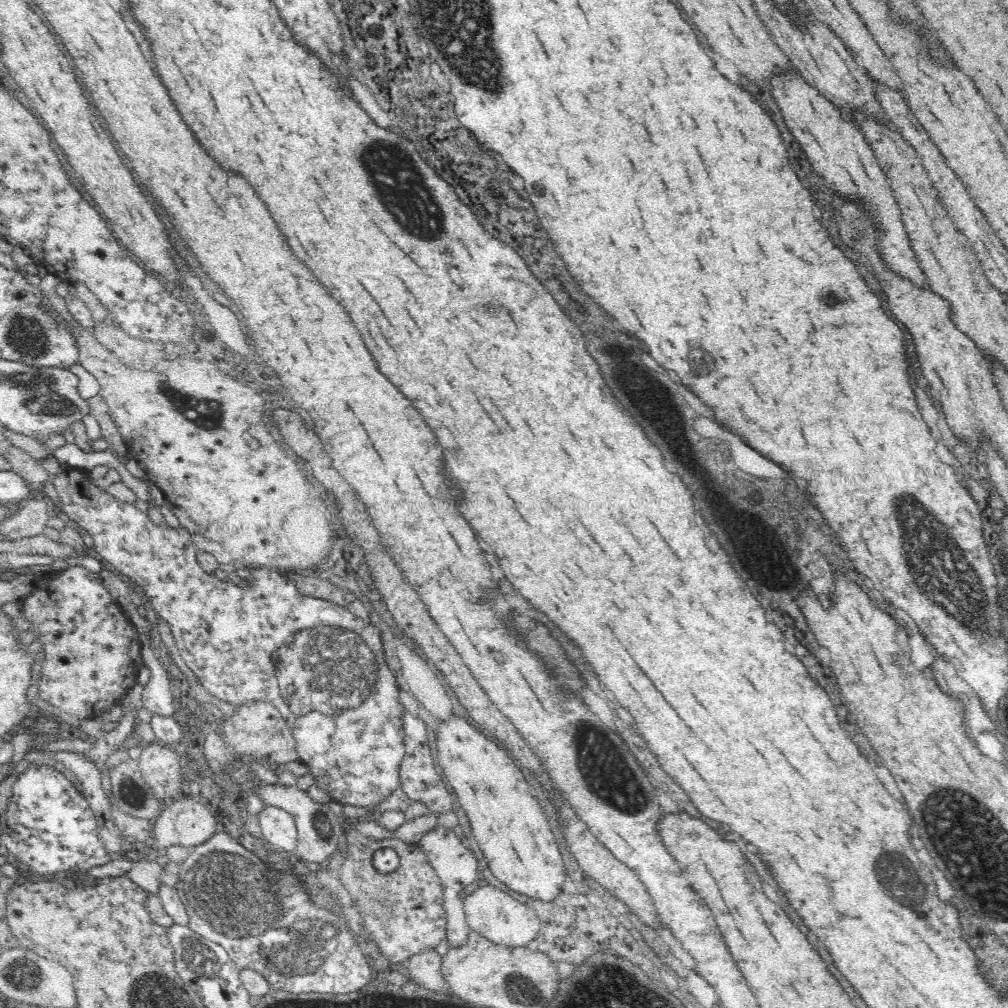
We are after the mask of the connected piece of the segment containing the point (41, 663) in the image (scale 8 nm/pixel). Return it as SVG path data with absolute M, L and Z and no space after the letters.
M82 565L69 566L67 569L57 572L57 576L46 578L46 582L48 588L44 586L44 578L42 578L42 580L40 580L40 578L35 580L35 586L40 586L40 588L35 588L35 591L30 594L30 596L27 596L19 603L22 610L24 610L23 615L32 622L35 632L38 633L36 640L42 644L36 670L37 679L35 680L35 686L38 687L39 697L46 702L47 708L57 713L64 710L66 714L76 716L80 720L96 718L100 716L101 713L111 708L112 705L121 705L122 701L126 700L127 692L130 692L131 687L137 682L138 673L140 672L141 666L144 664L142 655L140 654L141 641L138 638L138 631L136 631L136 627L126 619L120 606L118 607L118 604L114 602L112 596L110 596L108 589L106 589L105 585L97 578L97 574L92 573L90 570L86 569L86 567Z

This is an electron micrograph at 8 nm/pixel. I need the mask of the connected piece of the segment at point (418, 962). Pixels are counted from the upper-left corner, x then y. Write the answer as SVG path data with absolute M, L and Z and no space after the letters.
M424 949L408 959L409 978L428 989L446 989L441 971L441 957L436 949Z

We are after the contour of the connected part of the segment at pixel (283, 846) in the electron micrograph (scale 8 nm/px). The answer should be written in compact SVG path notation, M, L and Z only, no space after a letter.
M264 807L257 813L259 827L266 845L276 850L292 850L297 845L297 830L294 817L276 807Z

